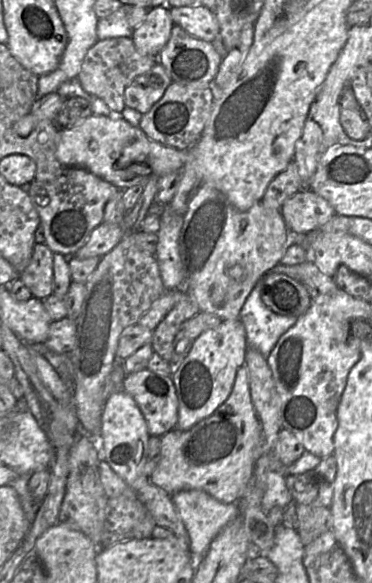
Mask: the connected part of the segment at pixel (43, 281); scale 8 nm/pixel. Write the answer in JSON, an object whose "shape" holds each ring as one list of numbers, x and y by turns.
{"shape":[[45,243,34,245,31,261,18,277,30,289,32,297,43,300,53,294,53,255]]}

